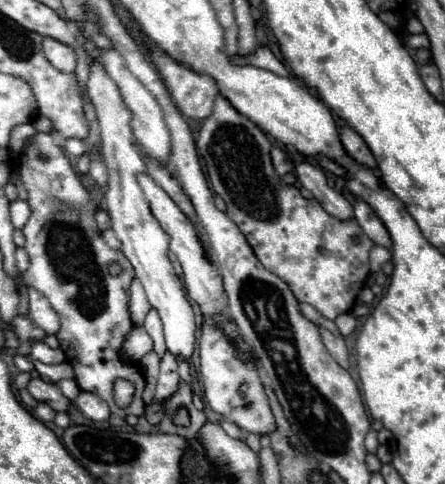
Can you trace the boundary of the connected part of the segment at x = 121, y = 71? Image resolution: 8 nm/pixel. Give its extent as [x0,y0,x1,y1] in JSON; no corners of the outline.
[99,50,171,164]

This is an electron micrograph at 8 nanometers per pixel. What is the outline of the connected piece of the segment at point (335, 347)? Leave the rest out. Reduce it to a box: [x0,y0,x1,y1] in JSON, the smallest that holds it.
[319,326,349,368]

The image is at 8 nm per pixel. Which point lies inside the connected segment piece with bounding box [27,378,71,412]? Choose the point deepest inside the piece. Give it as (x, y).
(42, 391)

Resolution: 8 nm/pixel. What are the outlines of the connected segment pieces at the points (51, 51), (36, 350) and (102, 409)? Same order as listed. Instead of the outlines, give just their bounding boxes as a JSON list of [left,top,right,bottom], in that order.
[[43,38,75,72],[31,342,67,364],[75,392,109,422]]

